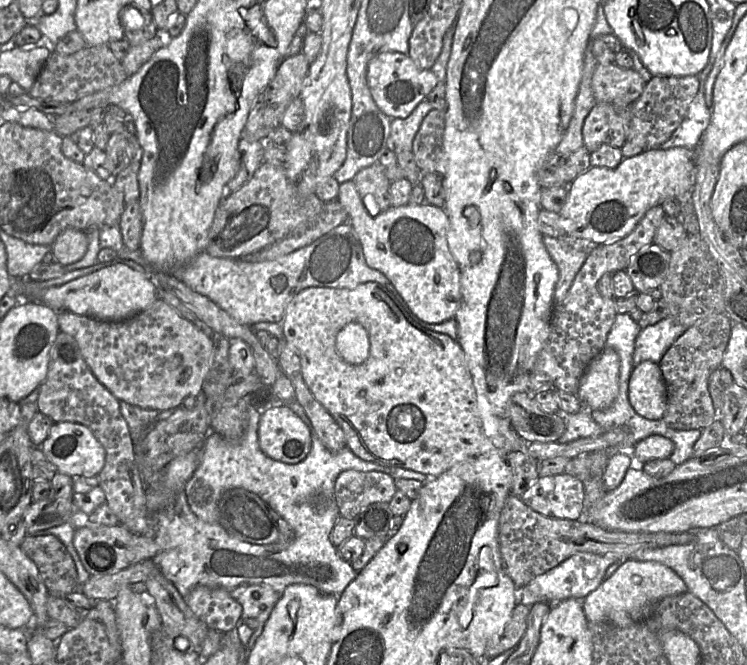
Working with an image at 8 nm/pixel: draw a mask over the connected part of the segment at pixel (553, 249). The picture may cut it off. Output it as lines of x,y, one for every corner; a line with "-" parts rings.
543,235
542,240
559,270
559,279
554,290
554,301
555,303
561,302
585,262
588,253
548,235

